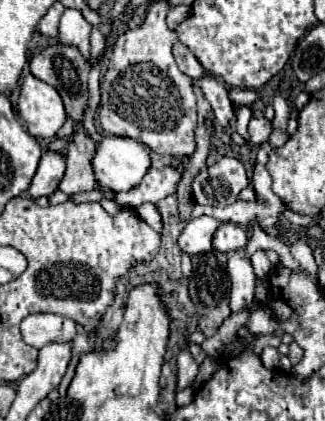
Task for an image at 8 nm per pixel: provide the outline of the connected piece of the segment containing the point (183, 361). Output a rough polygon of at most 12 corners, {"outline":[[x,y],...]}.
{"outline":[[180,351],[176,391],[192,385],[198,365],[188,351]]}

